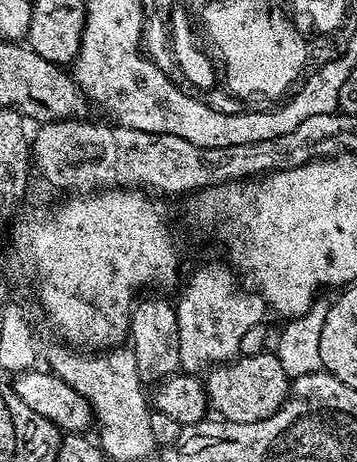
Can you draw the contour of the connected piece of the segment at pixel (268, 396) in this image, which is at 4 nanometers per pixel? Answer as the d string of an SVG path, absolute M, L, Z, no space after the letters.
M264 350L254 356L242 354L227 364L218 364L208 369L203 383L208 407L220 419L231 422L259 422L263 418L271 418L271 414L275 414L275 410L283 407L288 400L291 387L283 362L279 362L273 350Z

